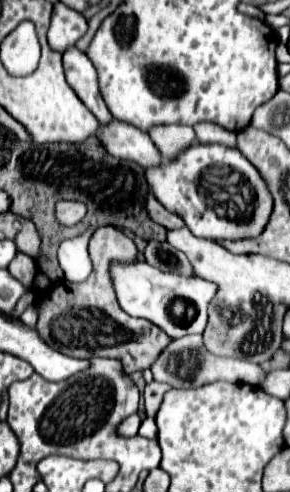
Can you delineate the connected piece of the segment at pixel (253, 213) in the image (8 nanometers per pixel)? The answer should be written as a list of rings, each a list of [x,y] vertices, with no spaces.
[[[194,144],[178,160],[146,170],[150,190],[164,208],[182,216],[190,232],[208,240],[246,240],[264,232],[272,214],[272,196],[262,174],[236,148]]]

